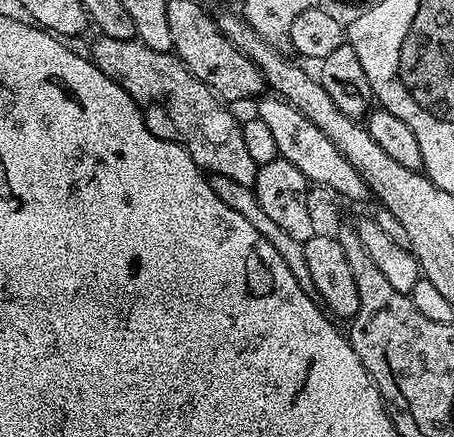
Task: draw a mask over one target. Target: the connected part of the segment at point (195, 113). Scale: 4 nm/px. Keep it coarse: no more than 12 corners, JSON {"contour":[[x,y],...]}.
{"contour":[[139,38],[90,57],[209,175],[255,187],[242,122]]}

